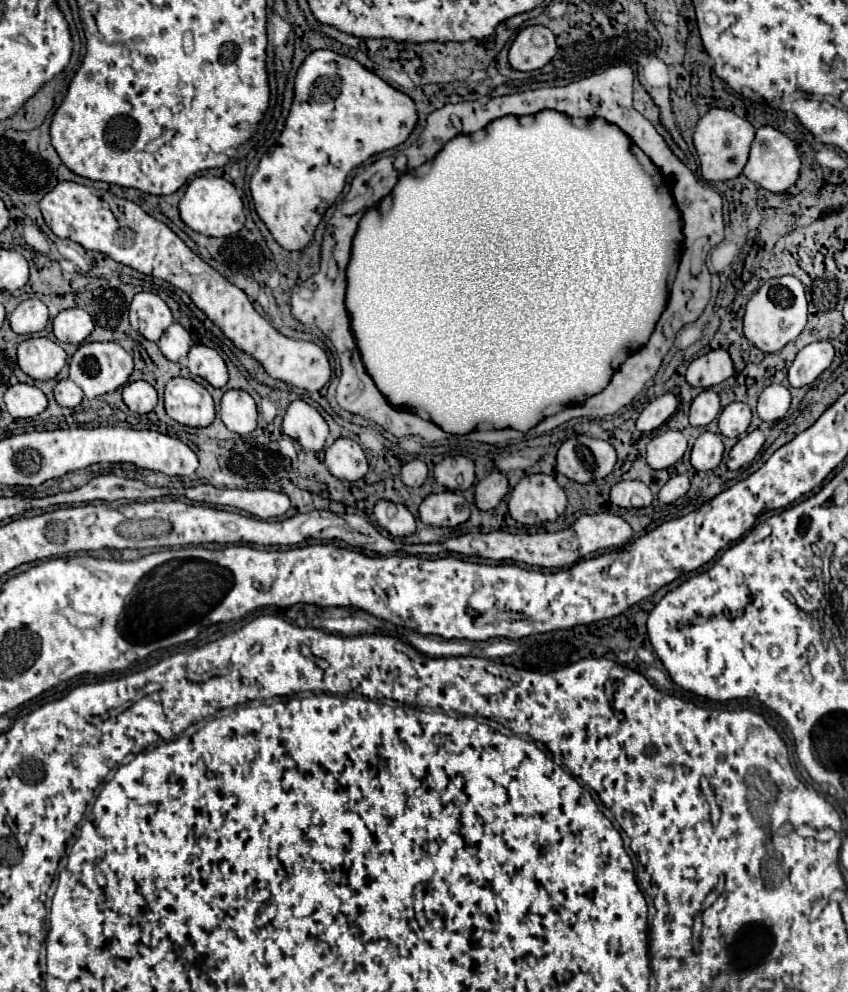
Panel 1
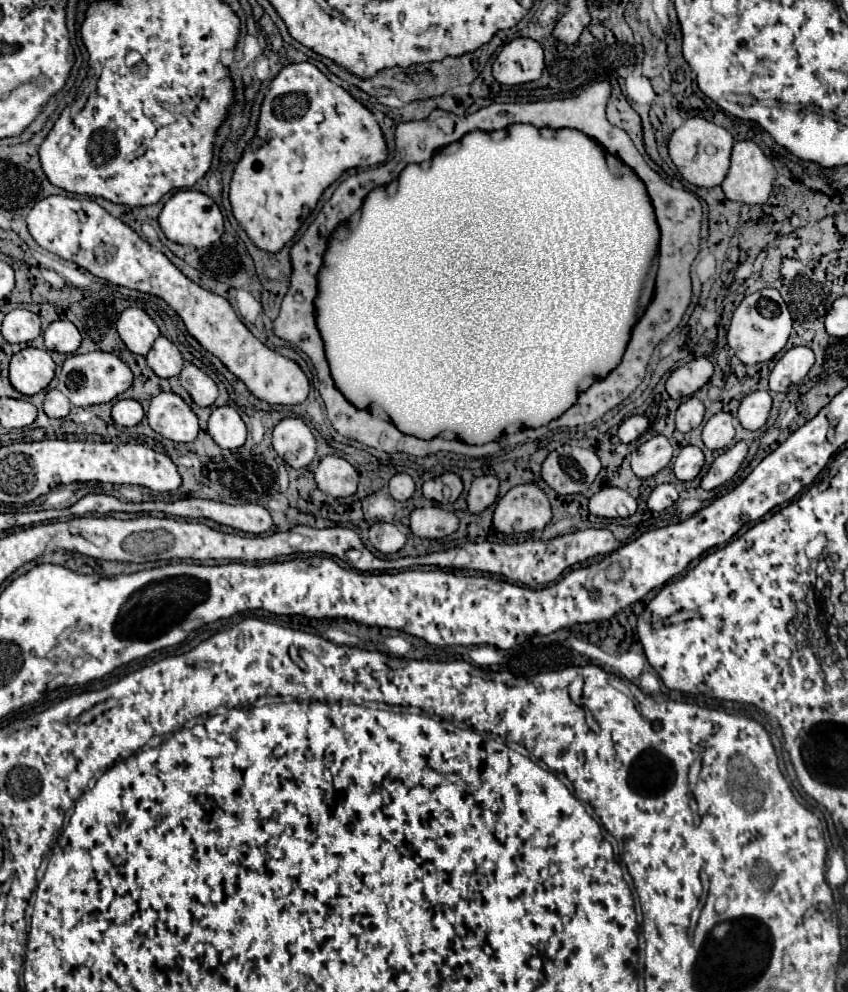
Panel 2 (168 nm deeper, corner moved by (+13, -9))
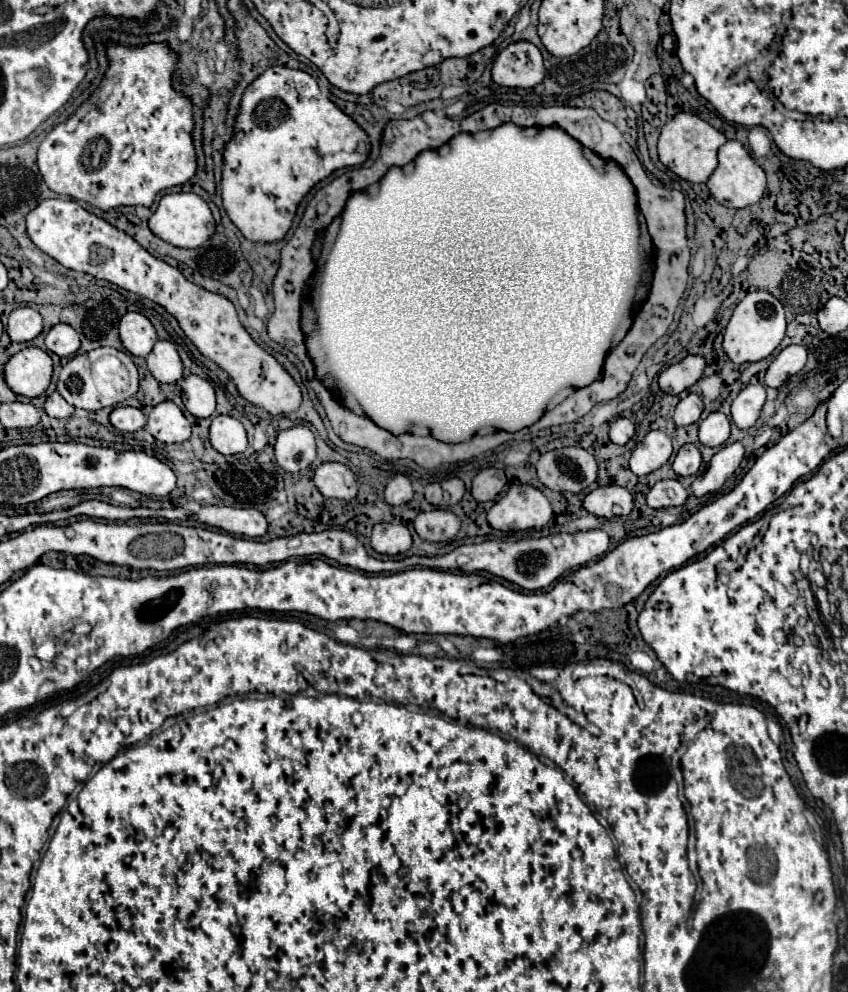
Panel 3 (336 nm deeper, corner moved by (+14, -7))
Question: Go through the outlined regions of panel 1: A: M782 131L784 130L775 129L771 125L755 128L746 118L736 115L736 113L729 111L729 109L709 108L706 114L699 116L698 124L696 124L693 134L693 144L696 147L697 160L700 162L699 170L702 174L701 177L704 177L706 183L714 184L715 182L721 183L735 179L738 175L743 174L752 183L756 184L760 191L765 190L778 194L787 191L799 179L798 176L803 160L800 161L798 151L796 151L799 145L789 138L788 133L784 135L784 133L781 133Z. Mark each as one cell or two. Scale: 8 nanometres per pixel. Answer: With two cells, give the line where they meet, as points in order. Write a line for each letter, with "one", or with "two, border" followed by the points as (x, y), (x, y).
A: two, border (757, 128), (754, 131), (748, 158), (743, 166), (742, 173)

